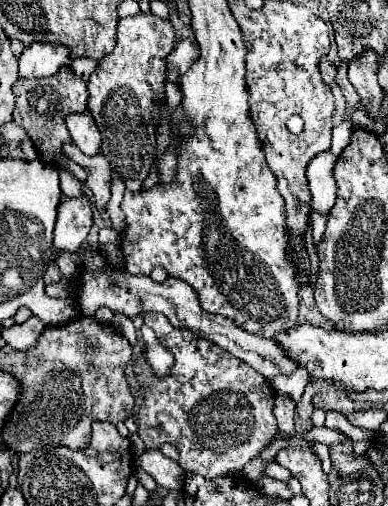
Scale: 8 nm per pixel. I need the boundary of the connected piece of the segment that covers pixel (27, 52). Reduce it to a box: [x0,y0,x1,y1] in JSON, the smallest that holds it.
[19,44,71,76]

